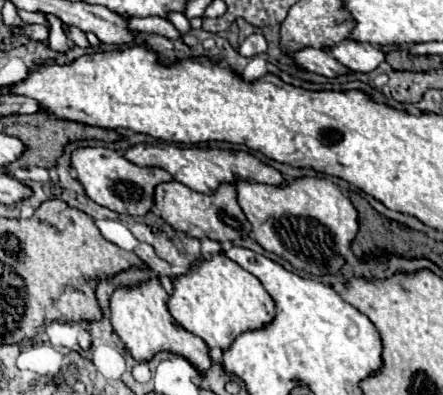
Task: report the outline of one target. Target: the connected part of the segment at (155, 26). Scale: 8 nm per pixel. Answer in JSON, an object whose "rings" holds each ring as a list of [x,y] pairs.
{"rings":[[[144,17],[144,19],[128,19],[130,23],[130,29],[136,29],[136,31],[144,31],[144,33],[156,33],[156,35],[162,35],[166,39],[180,39],[180,33],[176,31],[176,27],[162,19],[162,17]]]}

